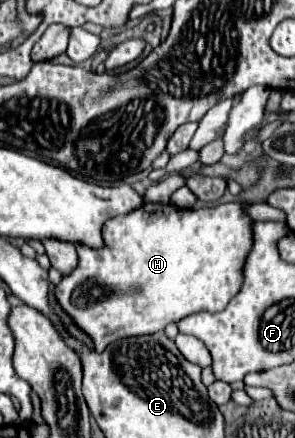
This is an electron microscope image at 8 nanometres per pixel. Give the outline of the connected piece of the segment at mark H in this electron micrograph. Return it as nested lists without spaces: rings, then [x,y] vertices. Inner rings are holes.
[[[239,202],[199,210],[183,210],[171,204],[143,204],[131,214],[109,218],[103,224],[101,250],[75,246],[79,266],[55,286],[55,300],[73,324],[93,340],[95,352],[103,352],[107,344],[119,338],[161,332],[167,324],[179,322],[199,310],[219,312],[239,292],[243,282],[243,264],[253,238],[251,224]]]

